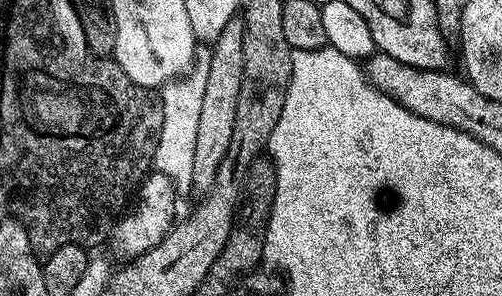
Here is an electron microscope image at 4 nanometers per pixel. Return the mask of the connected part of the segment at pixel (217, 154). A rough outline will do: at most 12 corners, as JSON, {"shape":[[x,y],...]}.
{"shape":[[240,29],[212,45],[191,188],[212,190],[245,78]]}

